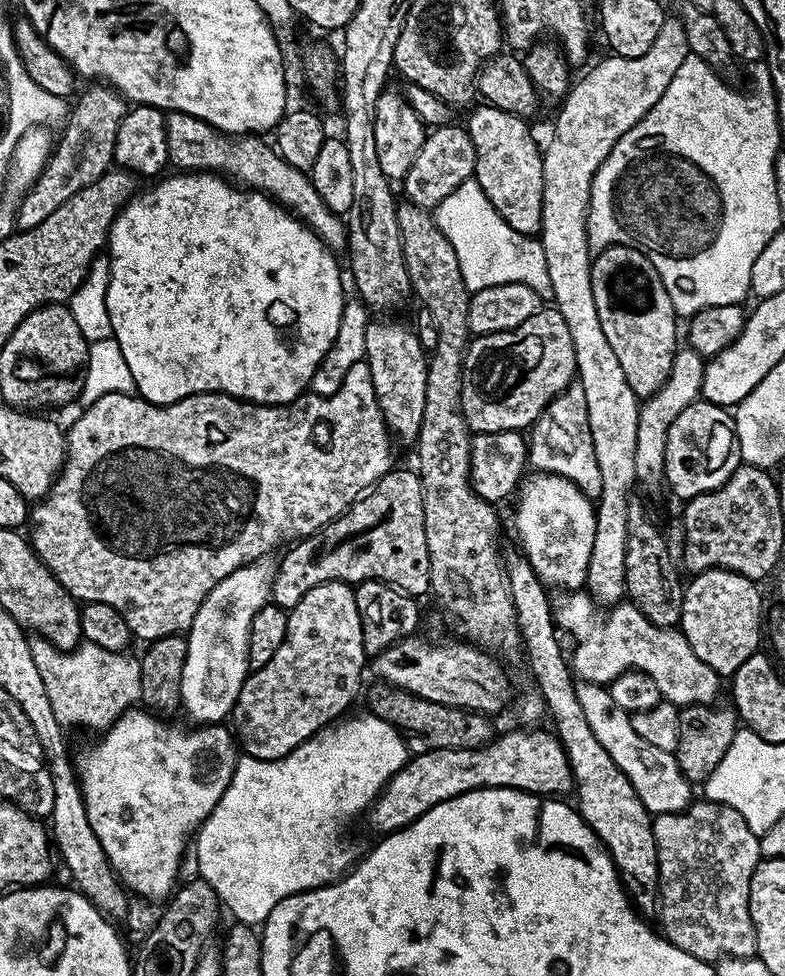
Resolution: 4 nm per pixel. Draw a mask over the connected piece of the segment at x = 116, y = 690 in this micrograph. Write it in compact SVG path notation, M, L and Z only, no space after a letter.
M33 635L29 639L30 658L34 658L34 666L38 666L38 674L42 678L42 686L46 686L46 698L50 698L50 706L54 710L54 718L58 718L58 722L65 726L77 724L80 728L100 728L99 730L107 730L122 713L129 711L133 707L132 703L137 703L140 700L140 661L134 655L128 656L124 652L111 652L110 650L102 650L102 646L94 646L93 644L84 642L72 649L70 652L63 652L61 648L55 646L48 640L43 640L41 636Z

